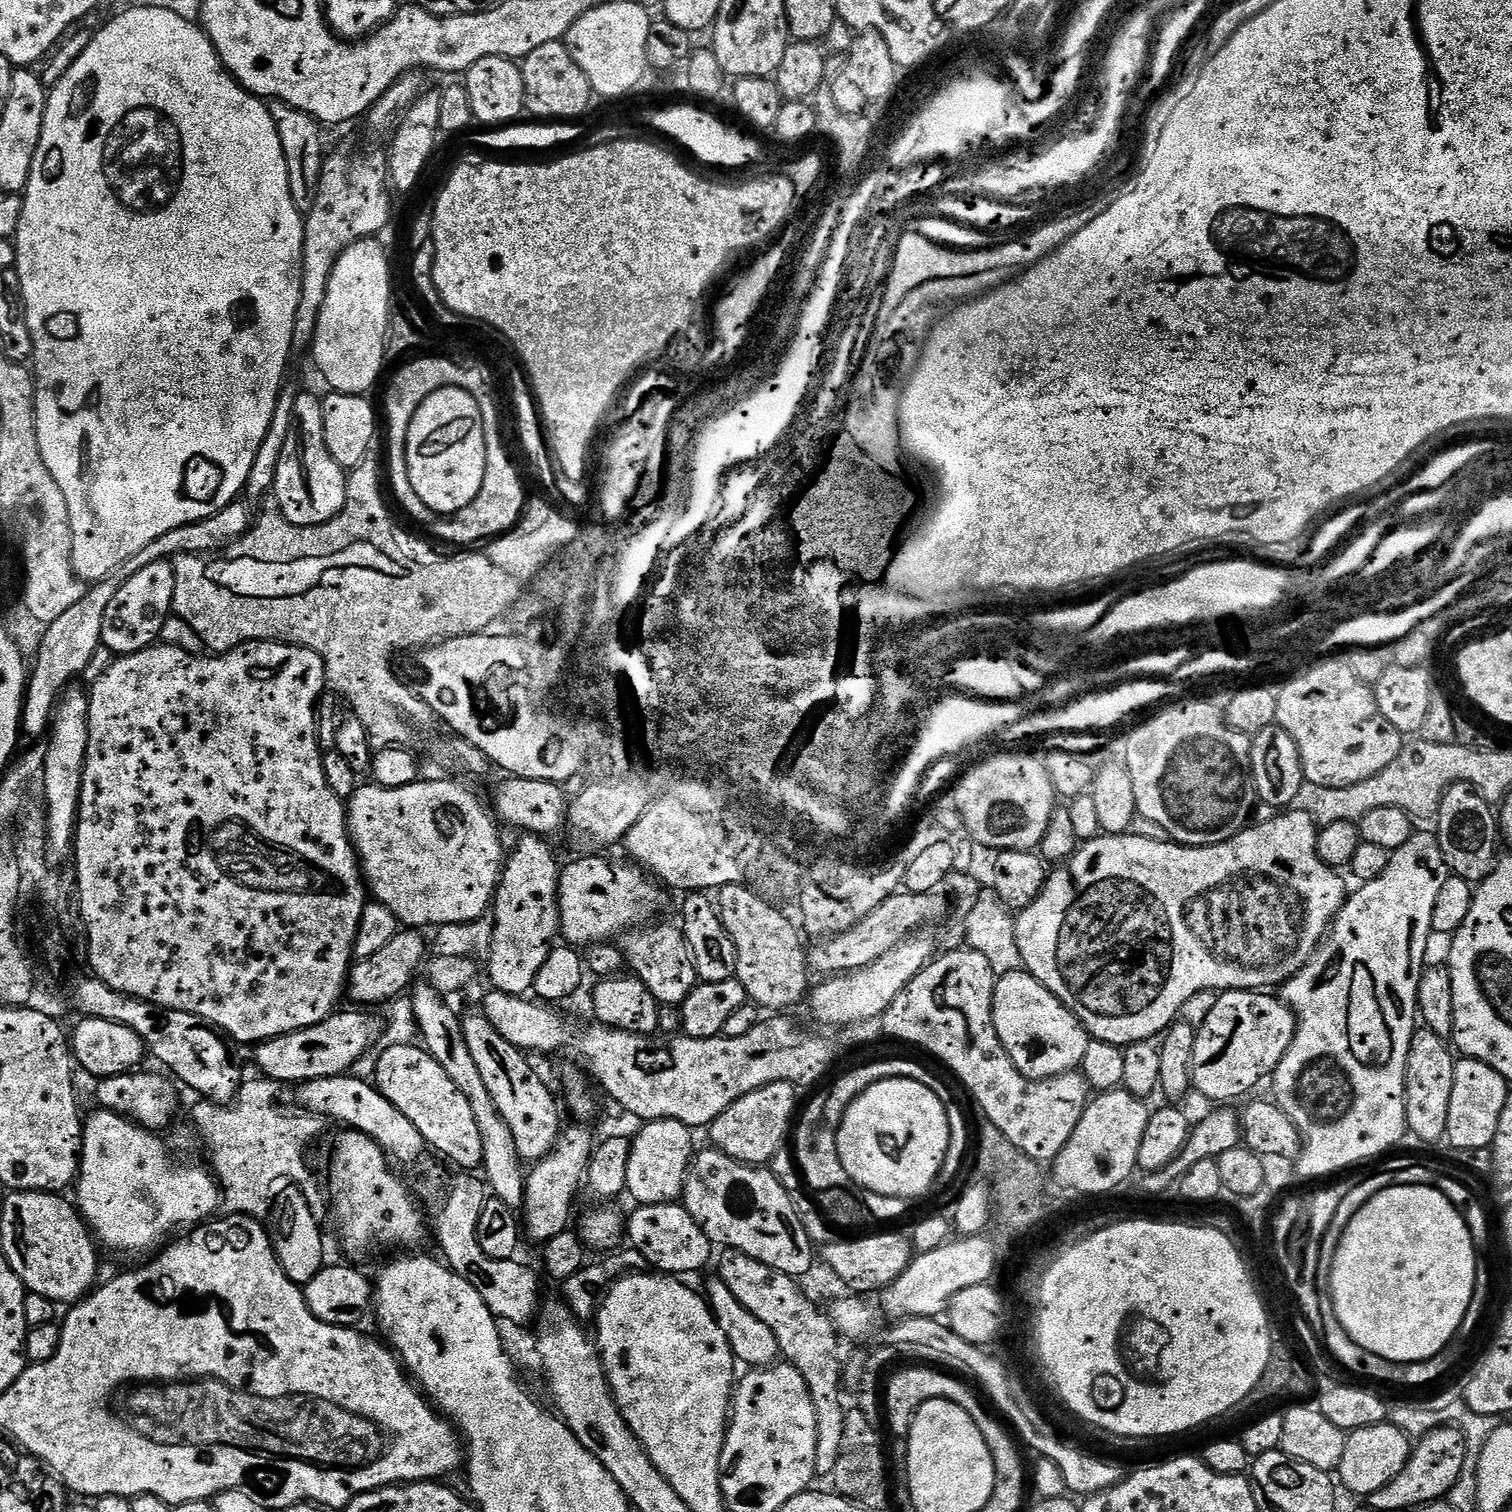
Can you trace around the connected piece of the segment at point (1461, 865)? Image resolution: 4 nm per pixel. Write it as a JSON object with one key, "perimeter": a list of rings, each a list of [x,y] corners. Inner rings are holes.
{"perimeter":[[[1454,784],[1444,789],[1435,831],[1440,849],[1448,863],[1451,875],[1462,878],[1467,884],[1479,886],[1495,870],[1501,855],[1502,828],[1493,805],[1485,800],[1470,784]],[[1440,831],[1440,832],[1439,832]]]}

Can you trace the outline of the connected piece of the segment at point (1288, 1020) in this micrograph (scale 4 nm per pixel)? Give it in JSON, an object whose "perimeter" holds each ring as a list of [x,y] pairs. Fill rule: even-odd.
{"perimeter":[[[1234,990],[1233,992],[1221,992],[1211,1001],[1206,1022],[1202,1022],[1196,1028],[1194,1038],[1194,1058],[1190,1058],[1190,1074],[1192,1075],[1192,1088],[1200,1091],[1212,1102],[1232,1102],[1239,1096],[1247,1094],[1251,1088],[1256,1088],[1260,1080],[1267,1081],[1276,1071],[1278,1062],[1290,1050],[1290,1042],[1294,1042],[1296,1033],[1296,1015],[1283,999],[1274,997],[1267,991],[1247,992],[1246,990]]]}

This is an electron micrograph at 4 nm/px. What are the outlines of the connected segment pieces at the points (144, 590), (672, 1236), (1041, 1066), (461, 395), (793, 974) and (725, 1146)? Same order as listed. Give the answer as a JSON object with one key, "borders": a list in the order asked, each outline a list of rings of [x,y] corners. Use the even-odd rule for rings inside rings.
{"borders":[[[[159,560],[146,566],[146,570],[138,570],[138,574],[120,585],[118,594],[114,594],[110,606],[106,606],[106,618],[102,618],[101,645],[116,656],[129,656],[143,648],[153,647],[160,640],[163,624],[173,615],[173,602],[174,570],[169,561]]],[[[683,1203],[641,1204],[637,1212],[627,1217],[626,1240],[635,1251],[646,1258],[649,1265],[660,1274],[684,1274],[700,1272],[708,1263],[713,1263],[714,1245],[711,1238],[700,1229],[698,1222],[689,1214]]],[[[1008,970],[1008,972],[999,977],[996,982],[996,989],[992,995],[992,1021],[994,1022],[994,1030],[998,1034],[998,1038],[1002,1042],[1002,1046],[1006,1050],[1006,1054],[1010,1058],[1010,1062],[1014,1062],[1014,1066],[1017,1070],[1024,1075],[1027,1080],[1049,1080],[1055,1076],[1060,1076],[1064,1072],[1074,1072],[1077,1071],[1082,1062],[1082,1058],[1086,1054],[1086,1046],[1090,1039],[1089,1034],[1086,1029],[1084,1029],[1080,1020],[1076,1015],[1074,1015],[1069,1008],[1061,1002],[1054,994],[1050,994],[1050,990],[1046,990],[1046,986],[1042,986],[1042,982],[1035,980],[1033,976],[1029,976],[1027,971],[1024,970]]],[[[443,388],[425,398],[422,402],[422,406],[418,406],[418,410],[410,422],[410,426],[408,427],[408,439],[405,440],[403,449],[406,454],[406,462],[408,463],[410,486],[414,486],[414,494],[418,494],[418,498],[422,498],[424,505],[437,517],[447,518],[454,516],[457,512],[461,512],[466,506],[470,506],[470,502],[474,502],[474,498],[478,498],[478,494],[482,490],[482,478],[486,478],[486,450],[488,449],[488,438],[484,435],[479,403],[475,397],[471,396],[466,390],[462,388]]],[[[731,884],[719,889],[718,896],[720,917],[738,954],[735,979],[746,986],[749,1001],[776,1014],[792,1010],[788,1008],[794,1007],[810,992],[808,954],[806,944],[800,941],[801,929],[796,929],[788,921],[786,913],[779,912],[770,901],[763,900],[744,884]]],[[[774,1082],[770,1086],[762,1086],[746,1094],[746,1098],[738,1098],[734,1106],[722,1110],[722,1114],[714,1118],[710,1126],[711,1147],[744,1164],[767,1165],[769,1163],[767,1160],[783,1146],[784,1139],[787,1136],[789,1139],[790,1129],[798,1112],[796,1092],[798,1092],[797,1085]]]]}

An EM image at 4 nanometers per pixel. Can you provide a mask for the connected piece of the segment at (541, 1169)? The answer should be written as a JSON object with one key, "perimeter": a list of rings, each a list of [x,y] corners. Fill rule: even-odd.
{"perimeter":[[[576,1126],[580,1128],[565,1127],[560,1133],[559,1139],[556,1140],[555,1147],[542,1160],[535,1161],[531,1165],[524,1181],[524,1207],[522,1209],[522,1224],[526,1229],[526,1236],[537,1242],[543,1242],[554,1238],[554,1234],[562,1234],[569,1231],[570,1224],[568,1219],[572,1216],[572,1207],[576,1204],[576,1191],[579,1190],[580,1184],[585,1183],[588,1174],[588,1164],[592,1160],[594,1151],[594,1139],[588,1126]]]}

